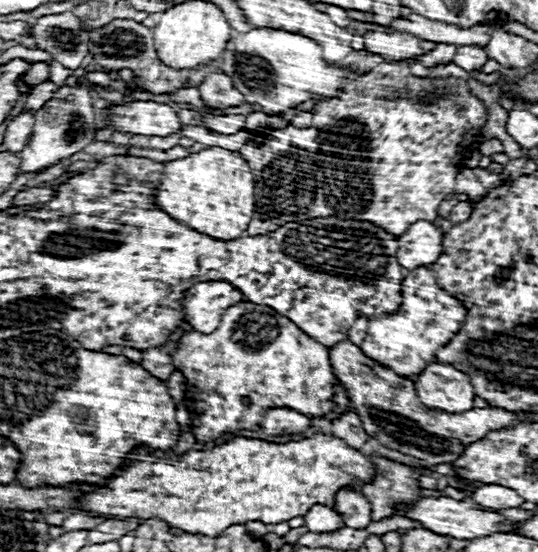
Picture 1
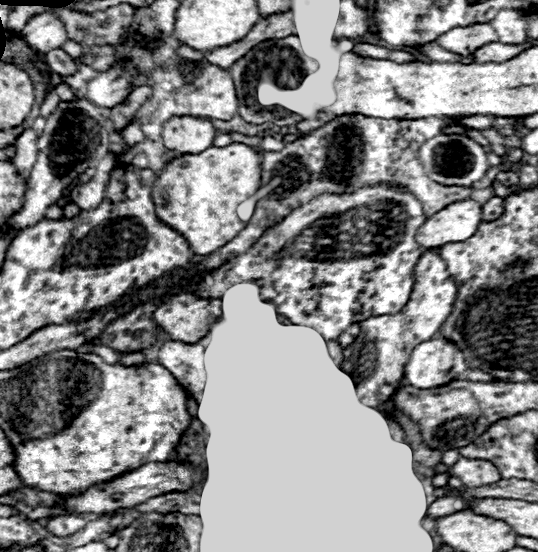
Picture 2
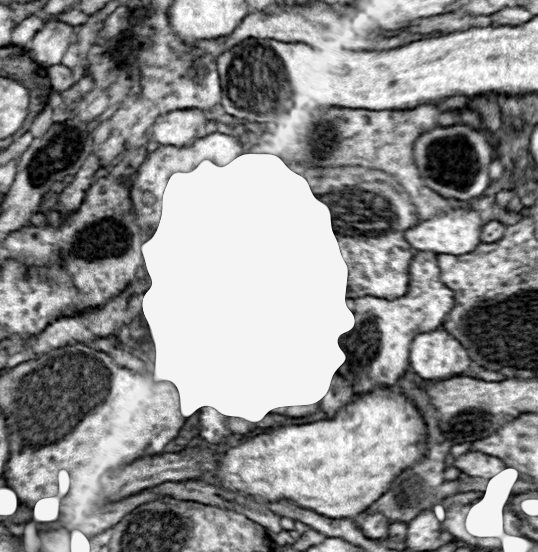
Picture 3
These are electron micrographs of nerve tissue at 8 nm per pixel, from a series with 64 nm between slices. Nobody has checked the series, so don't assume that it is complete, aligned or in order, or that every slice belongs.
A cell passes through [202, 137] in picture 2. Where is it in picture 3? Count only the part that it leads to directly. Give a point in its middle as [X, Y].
[183, 128]

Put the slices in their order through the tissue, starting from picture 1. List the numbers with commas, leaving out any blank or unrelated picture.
1, 2, 3

